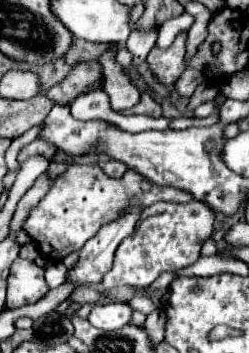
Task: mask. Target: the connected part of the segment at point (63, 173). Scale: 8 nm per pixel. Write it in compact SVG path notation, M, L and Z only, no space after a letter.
M51 163L47 171L49 175L55 175L55 183L47 197L31 209L25 221L25 233L29 233L33 243L37 243L39 253L45 255L45 259L63 259L71 251L79 251L101 225L117 219L123 209L133 203L143 203L147 207L157 201L191 201L185 191L177 191L175 187L153 187L153 183L149 183L149 179L141 179L137 171L127 171L119 181L107 177L99 165Z

